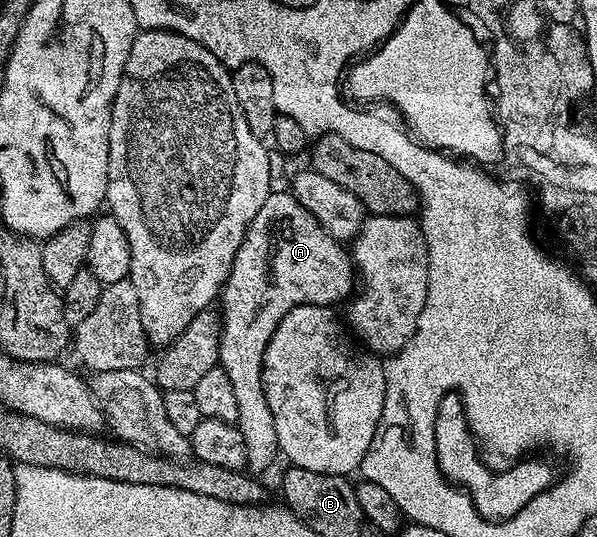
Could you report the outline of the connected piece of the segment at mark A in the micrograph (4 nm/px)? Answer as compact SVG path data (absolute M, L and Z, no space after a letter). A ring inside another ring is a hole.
M273 192L268 195L266 204L258 208L258 216L248 226L246 236L234 256L234 264L230 268L228 283L221 290L218 299L218 313L220 315L220 360L218 365L224 369L226 376L230 376L230 384L234 384L234 396L238 400L238 420L235 425L240 427L242 440L246 444L248 453L247 469L268 470L272 461L280 454L278 431L274 429L274 416L270 416L270 404L266 404L266 394L262 388L262 364L266 344L278 328L282 316L299 306L331 306L336 302L343 303L351 299L354 287L358 282L358 275L353 267L347 249L344 250L339 241L331 238L327 232L298 204L298 200L291 192Z

